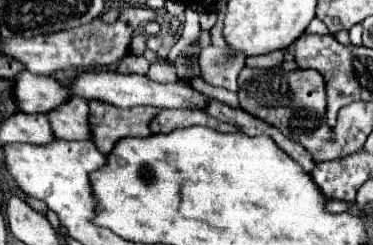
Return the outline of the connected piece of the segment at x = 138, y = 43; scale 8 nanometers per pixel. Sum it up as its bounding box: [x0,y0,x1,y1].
[130,33,148,55]

